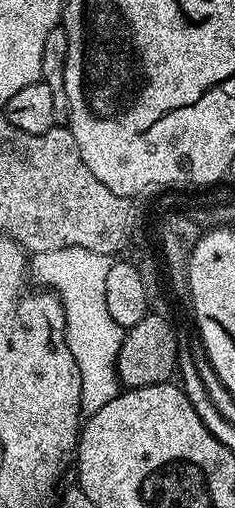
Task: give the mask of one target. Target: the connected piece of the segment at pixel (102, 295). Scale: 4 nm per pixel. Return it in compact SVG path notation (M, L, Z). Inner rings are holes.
M79 247L43 251L31 257L32 276L57 294L65 312L65 342L79 367L81 411L85 415L99 411L99 407L115 399L119 392L117 356L126 330L111 321L111 314L107 312L107 271L112 266L110 254Z

